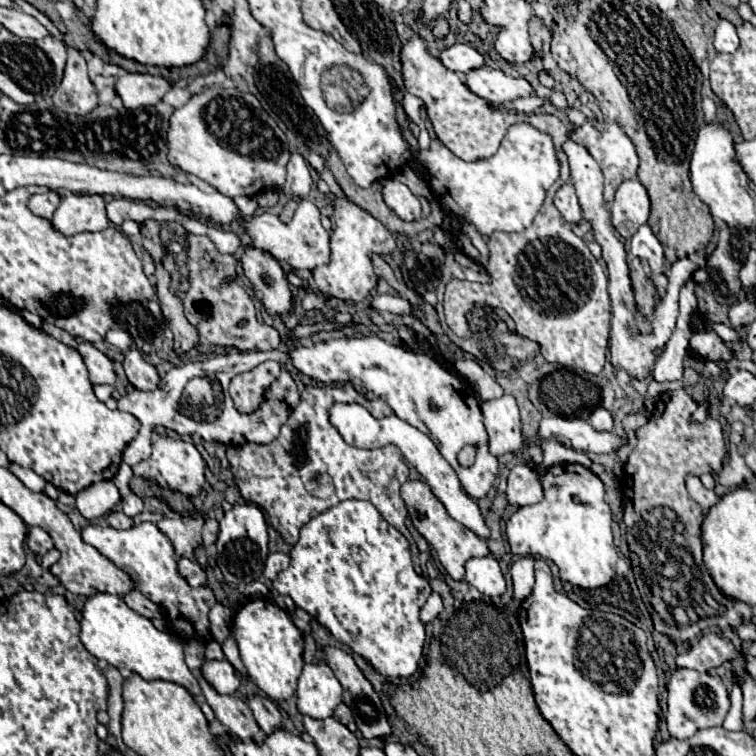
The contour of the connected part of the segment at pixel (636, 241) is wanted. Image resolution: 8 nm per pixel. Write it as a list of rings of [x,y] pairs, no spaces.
[[[643,224],[631,238],[629,254],[641,258],[651,268],[651,280],[655,284],[655,300],[661,300],[667,290],[667,276],[665,276],[665,248],[659,238],[653,234],[649,224]]]

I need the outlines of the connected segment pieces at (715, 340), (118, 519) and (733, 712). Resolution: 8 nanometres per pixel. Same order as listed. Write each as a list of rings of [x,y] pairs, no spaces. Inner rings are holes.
[[[699,330],[693,334],[691,340],[691,348],[697,356],[705,358],[705,360],[731,360],[733,354],[731,350],[725,346],[725,342],[713,332],[713,330]]]
[[[111,512],[111,514],[107,516],[107,522],[109,522],[113,528],[117,528],[117,530],[127,530],[127,528],[133,526],[133,518],[129,518],[129,516],[123,514],[123,512]]]
[[[735,684],[733,686],[733,690],[731,690],[731,708],[729,708],[729,714],[727,714],[727,718],[725,718],[725,722],[723,722],[723,728],[725,730],[733,730],[733,732],[739,732],[741,728],[743,728],[743,720],[741,720],[741,688],[739,688],[739,684]]]

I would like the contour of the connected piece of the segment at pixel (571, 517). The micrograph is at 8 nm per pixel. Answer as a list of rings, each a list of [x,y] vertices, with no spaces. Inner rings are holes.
[[[559,464],[553,466],[545,472],[541,478],[545,498],[539,504],[533,506],[523,506],[519,508],[507,522],[507,542],[513,554],[517,556],[533,556],[533,558],[543,558],[543,560],[553,560],[559,566],[561,580],[581,586],[581,588],[601,588],[609,584],[615,576],[615,564],[617,564],[617,548],[613,542],[613,532],[611,532],[611,510],[603,500],[603,482],[589,470],[583,468],[581,464]],[[577,492],[597,492],[593,502],[587,504],[575,504],[571,498]]]

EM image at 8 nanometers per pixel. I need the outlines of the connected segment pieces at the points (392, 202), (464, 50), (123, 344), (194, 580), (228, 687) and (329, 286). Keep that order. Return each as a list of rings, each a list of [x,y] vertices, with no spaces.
[[[393,178],[385,180],[383,200],[405,222],[419,220],[419,216],[421,216],[421,204],[419,204],[417,196],[399,180],[393,180]]]
[[[457,42],[457,44],[453,44],[453,46],[445,48],[445,50],[441,50],[439,60],[441,60],[441,64],[445,68],[449,68],[453,72],[461,72],[461,74],[465,74],[465,72],[469,72],[473,68],[479,68],[485,62],[483,54],[479,54],[469,44],[461,44],[461,42]]]
[[[115,328],[115,330],[107,332],[105,342],[111,344],[111,346],[117,346],[121,350],[127,350],[127,346],[129,346],[129,334],[125,330],[121,330],[121,328]]]
[[[179,558],[179,572],[181,576],[191,584],[191,586],[203,586],[207,582],[207,574],[205,570],[189,558]]]
[[[209,660],[201,668],[203,678],[219,692],[219,694],[233,694],[241,686],[241,678],[235,668],[227,660]]]
[[[335,198],[335,228],[331,234],[331,258],[327,266],[315,268],[313,278],[317,284],[317,290],[307,290],[303,296],[303,310],[321,310],[325,306],[327,298],[339,298],[339,300],[353,300],[359,302],[359,298],[365,298],[371,288],[377,286],[377,276],[373,272],[369,252],[375,254],[391,254],[395,250],[395,236],[371,214],[357,208],[347,198]]]

